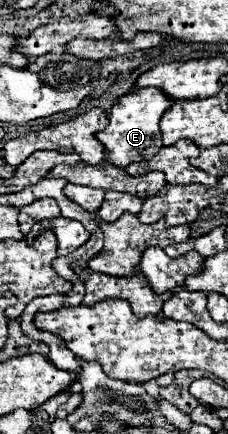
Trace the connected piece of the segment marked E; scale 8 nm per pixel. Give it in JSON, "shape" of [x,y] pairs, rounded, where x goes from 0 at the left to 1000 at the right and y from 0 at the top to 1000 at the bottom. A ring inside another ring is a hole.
{"shape":[[[601,203],[592,212],[531,221],[478,258],[478,290],[452,304],[425,304],[425,323],[461,336],[461,364],[531,387],[557,387],[575,373],[662,369],[689,355],[689,332],[715,332],[697,276],[750,244],[759,230],[732,226],[697,203]]]}

